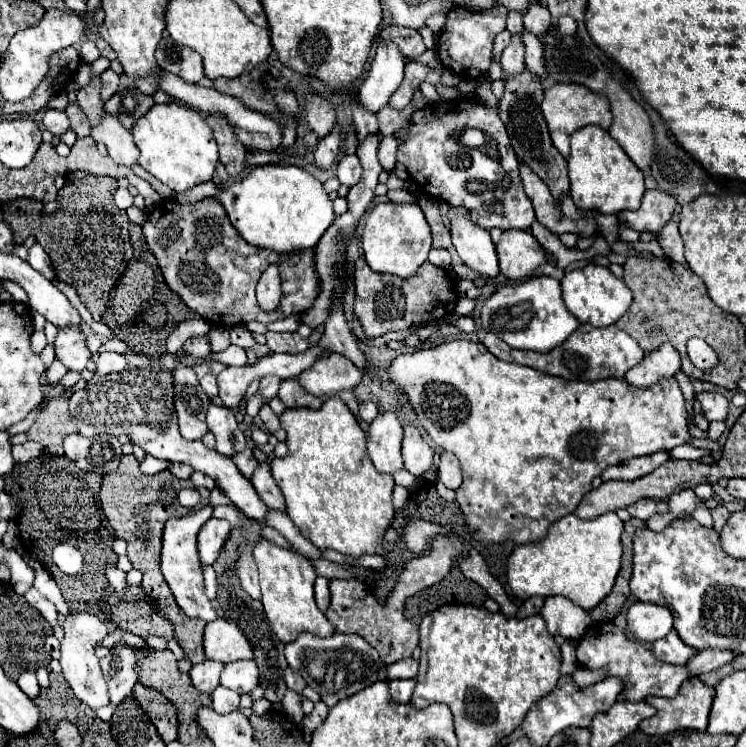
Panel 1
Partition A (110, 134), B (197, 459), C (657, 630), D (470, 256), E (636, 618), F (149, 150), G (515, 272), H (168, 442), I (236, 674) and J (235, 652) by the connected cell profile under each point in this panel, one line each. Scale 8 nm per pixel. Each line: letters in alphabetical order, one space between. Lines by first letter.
A
B H
C E
D
F
G
I
J

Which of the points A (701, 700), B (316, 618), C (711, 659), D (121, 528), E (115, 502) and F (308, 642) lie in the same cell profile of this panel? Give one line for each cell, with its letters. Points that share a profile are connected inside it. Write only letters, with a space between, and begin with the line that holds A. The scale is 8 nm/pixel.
A
B
C
D E
F

